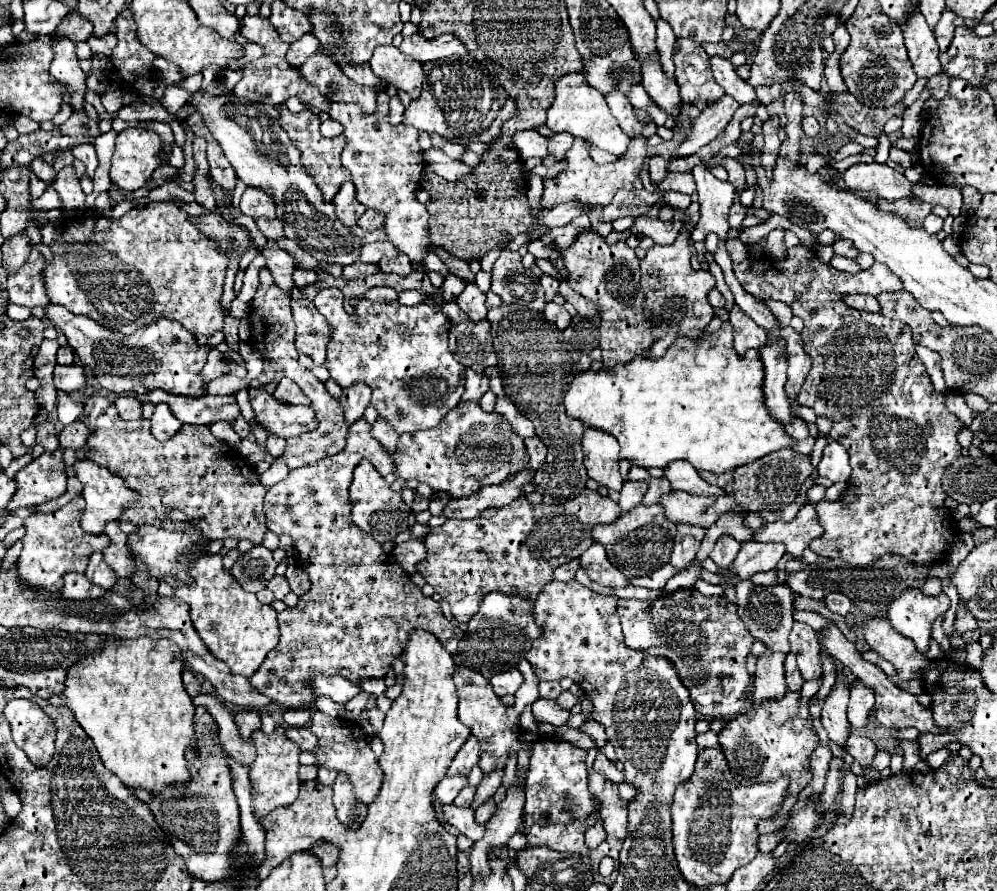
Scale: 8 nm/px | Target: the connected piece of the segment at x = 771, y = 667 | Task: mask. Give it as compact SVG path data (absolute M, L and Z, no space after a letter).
M769 648L757 658L755 694L753 694L755 706L757 702L765 702L765 698L781 698L781 694L787 690L787 686L783 686L783 674L785 674L783 660L785 654L773 652Z

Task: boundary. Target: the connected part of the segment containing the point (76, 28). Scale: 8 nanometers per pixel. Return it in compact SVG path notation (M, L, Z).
M73 10L63 18L57 32L67 34L75 44L79 44L79 42L85 42L93 34L93 24L87 18L83 18L77 10Z

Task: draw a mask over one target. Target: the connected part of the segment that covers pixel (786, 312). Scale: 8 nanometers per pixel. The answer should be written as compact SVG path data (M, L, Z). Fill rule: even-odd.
M765 302L771 310L773 310L773 314L775 314L775 318L777 318L777 322L781 324L781 326L789 326L789 322L791 322L791 318L793 318L793 312L791 312L791 308L787 306L787 304L783 304L783 302Z

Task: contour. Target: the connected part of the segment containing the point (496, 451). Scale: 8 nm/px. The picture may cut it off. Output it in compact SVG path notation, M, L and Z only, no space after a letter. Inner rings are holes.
M461 402L457 408L453 408L445 418L439 422L437 428L421 430L413 434L401 434L395 450L395 466L403 480L417 480L429 484L435 492L445 492L451 498L465 498L471 494L477 494L485 486L493 486L499 482L505 482L509 474L521 472L529 462L529 454L525 450L525 444L517 434L513 434L513 428L501 414L487 414L481 410L477 402Z

